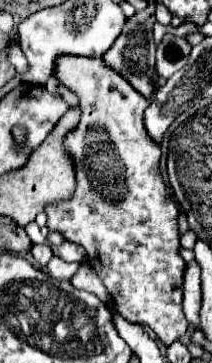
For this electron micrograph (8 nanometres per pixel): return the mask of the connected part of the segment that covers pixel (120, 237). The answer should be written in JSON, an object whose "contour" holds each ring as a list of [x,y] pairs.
{"contour":[[[71,54],[61,56],[57,58],[55,78],[61,86],[69,88],[79,98],[81,122],[65,138],[65,150],[69,156],[73,156],[77,166],[77,190],[71,200],[45,208],[47,228],[61,232],[69,242],[81,244],[87,250],[87,262],[95,268],[97,276],[109,290],[119,314],[131,322],[147,324],[157,334],[157,338],[169,346],[189,328],[189,322],[181,310],[185,262],[177,254],[179,208],[175,202],[171,202],[159,172],[161,150],[149,138],[143,126],[143,110],[149,106],[149,100],[137,94],[133,86],[121,78],[121,74],[109,70],[103,58],[81,58]]]}

